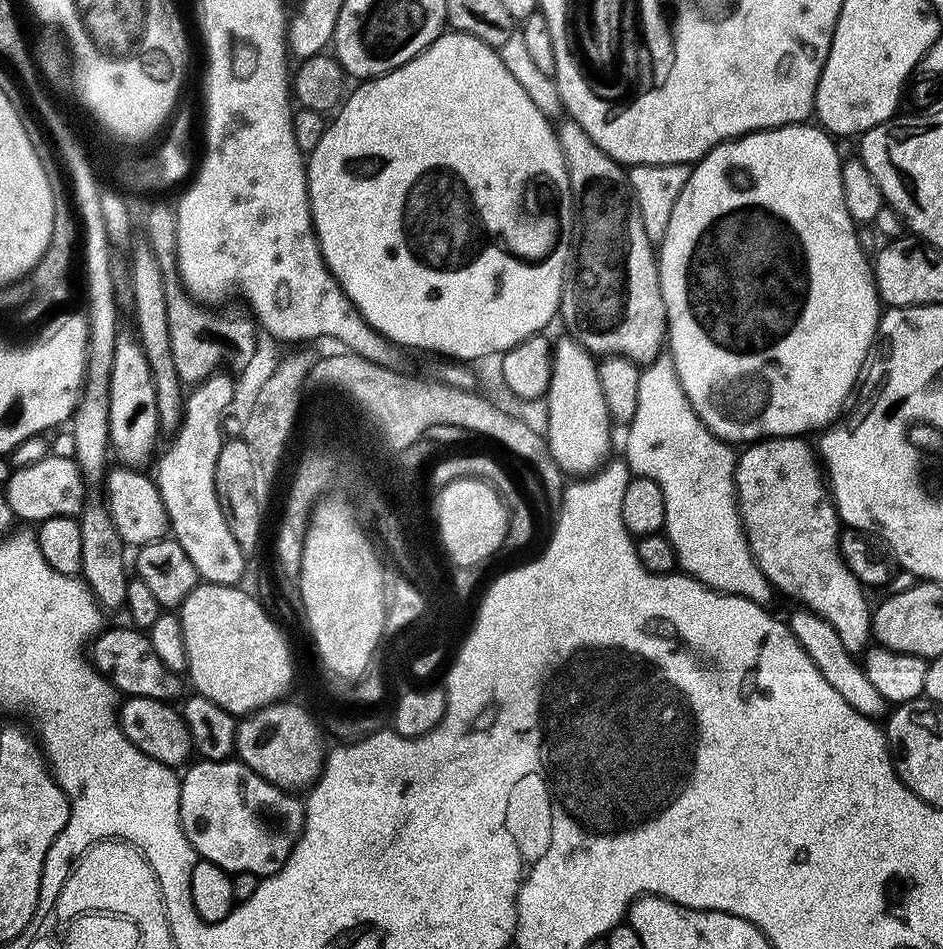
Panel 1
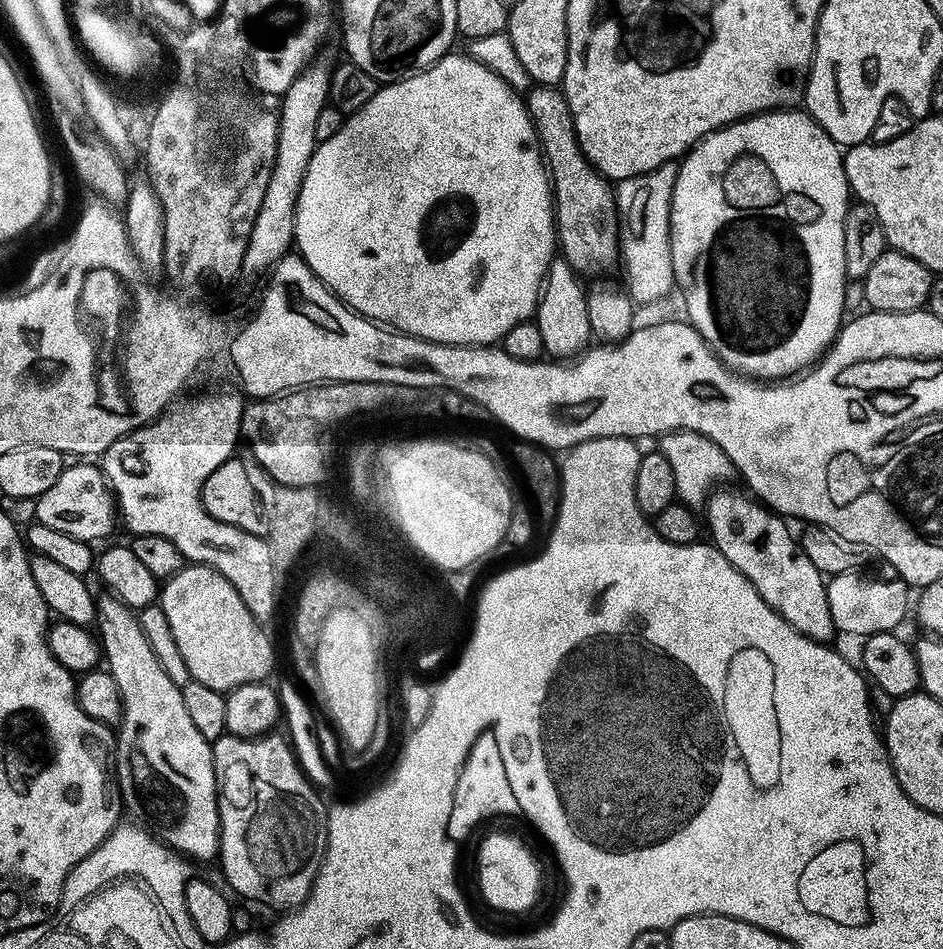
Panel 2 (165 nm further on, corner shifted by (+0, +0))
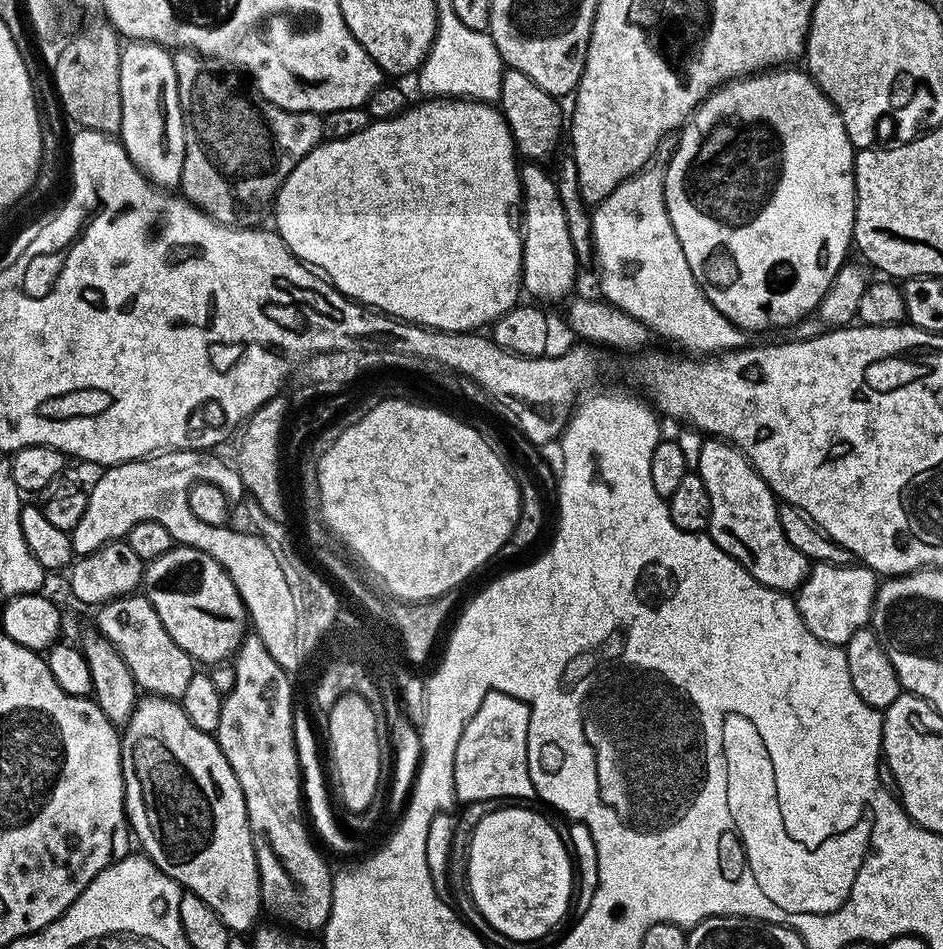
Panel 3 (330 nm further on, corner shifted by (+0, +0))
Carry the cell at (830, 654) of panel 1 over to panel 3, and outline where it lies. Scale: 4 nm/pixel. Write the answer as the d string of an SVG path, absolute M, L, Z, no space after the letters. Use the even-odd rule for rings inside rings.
M708 438L701 446L701 458L695 471L700 473L706 486L706 494L710 494L710 518L708 519L707 535L723 552L730 554L748 571L762 586L770 586L779 592L795 593L808 577L810 562L782 534L782 522L777 497L773 496L767 482L757 474L756 467L741 454L734 445L723 438Z

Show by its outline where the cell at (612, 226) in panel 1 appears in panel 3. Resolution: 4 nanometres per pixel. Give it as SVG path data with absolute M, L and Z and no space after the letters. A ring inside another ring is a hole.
M508 68L500 78L500 99L498 107L504 113L504 121L512 132L512 141L516 144L516 151L521 157L532 162L540 159L551 150L560 136L560 127L565 127L566 116L560 113L561 101L557 97L546 94L542 86L534 86L526 74Z

